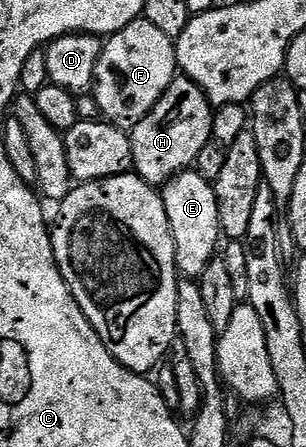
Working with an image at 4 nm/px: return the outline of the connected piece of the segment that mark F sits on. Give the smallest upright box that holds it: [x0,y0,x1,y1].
[92,18,177,126]

